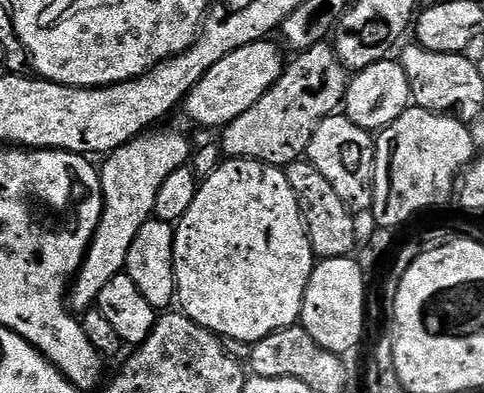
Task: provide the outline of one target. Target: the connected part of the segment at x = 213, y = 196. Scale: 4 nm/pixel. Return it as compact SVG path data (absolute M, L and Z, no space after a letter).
M234 159L224 160L219 169L213 171L213 175L202 178L197 191L197 199L193 199L189 211L185 211L185 215L175 225L173 259L175 260L175 291L178 308L186 313L189 319L193 319L201 327L214 333L216 337L226 339L228 342L244 341L244 346L247 347L254 345L256 341L265 339L265 335L273 335L299 321L305 299L305 287L309 283L309 275L315 270L317 264L315 252L309 243L307 223L303 220L302 211L299 210L299 200L295 197L295 189L289 187L286 172L278 165L267 165L263 161L236 161Z

